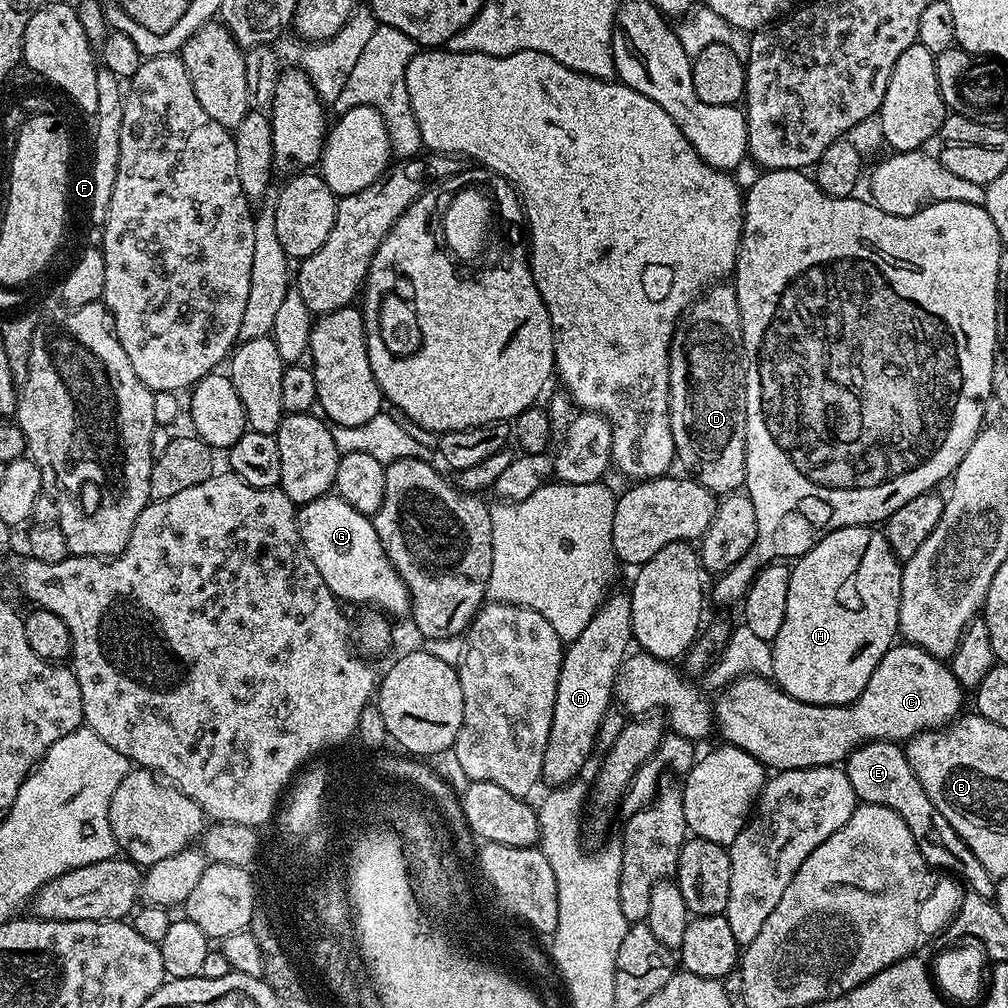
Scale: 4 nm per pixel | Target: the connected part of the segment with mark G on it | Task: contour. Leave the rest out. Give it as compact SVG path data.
M329 494L309 504L301 504L296 514L296 525L302 546L306 554L310 554L310 562L318 566L322 582L330 586L337 600L369 604L369 609L389 618L407 617L411 613L412 599L408 587L406 582L402 582L398 570L394 570L390 558L386 558L386 550L382 550L375 523L354 510L350 502Z

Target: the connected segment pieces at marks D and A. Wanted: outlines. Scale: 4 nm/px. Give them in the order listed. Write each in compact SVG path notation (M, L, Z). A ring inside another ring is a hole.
M717 282L707 290L700 293L692 305L684 311L683 316L676 324L672 335L670 354L670 394L668 395L668 417L670 418L670 430L674 434L674 446L676 447L676 460L684 463L684 468L689 477L698 481L706 490L714 494L731 494L744 488L746 478L746 390L744 389L744 366L742 359L744 350L744 335L742 334L742 322L738 310L738 298L735 287L728 282Z
M609 593L582 634L565 649L550 738L543 755L542 778L550 786L571 783L595 749L598 726L611 707L614 683L633 641L630 600L627 593Z

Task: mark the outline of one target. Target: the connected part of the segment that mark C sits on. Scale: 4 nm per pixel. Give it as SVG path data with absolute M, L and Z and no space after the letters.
M897 642L893 644L892 649L888 651L882 658L882 662L878 662L878 666L874 670L874 674L870 674L870 682L866 682L866 690L862 690L862 694L853 704L811 704L810 702L798 702L798 698L790 698L790 694L786 694L776 685L769 677L744 675L737 677L732 683L725 685L720 689L714 700L714 724L720 732L725 736L727 743L734 748L746 750L746 754L750 754L754 759L763 764L765 769L775 770L776 772L785 772L786 770L798 770L799 768L813 768L814 766L826 766L827 764L836 766L848 759L851 754L861 744L866 744L870 740L890 740L893 742L907 742L913 736L917 736L919 732L931 732L933 730L943 729L952 723L961 715L960 707L964 704L965 689L961 688L958 678L954 678L951 667L941 657L931 656L926 650L922 650L918 646L907 642Z

